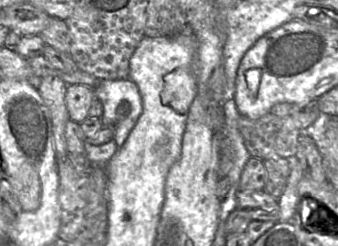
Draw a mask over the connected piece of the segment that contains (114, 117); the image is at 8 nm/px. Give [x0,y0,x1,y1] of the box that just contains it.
[93,79,143,148]

